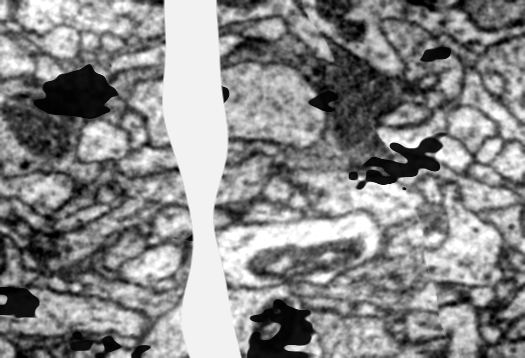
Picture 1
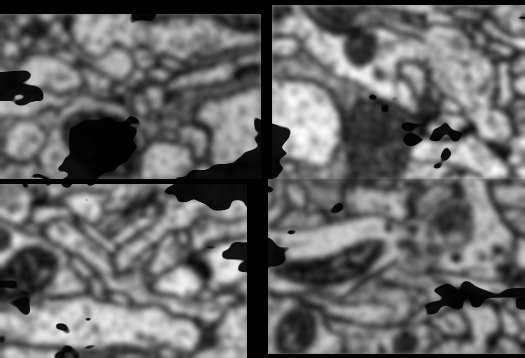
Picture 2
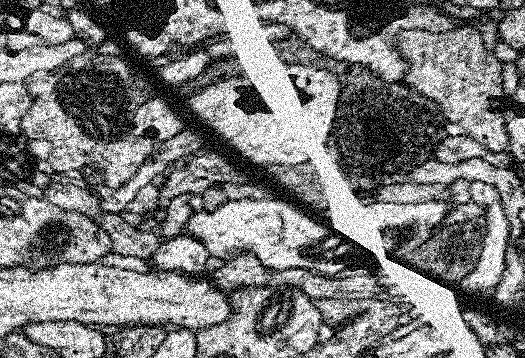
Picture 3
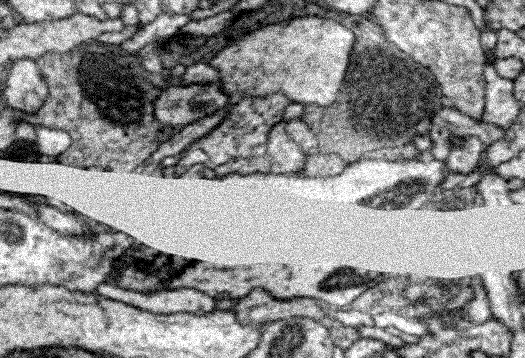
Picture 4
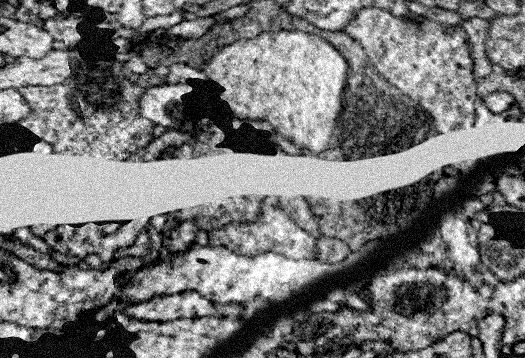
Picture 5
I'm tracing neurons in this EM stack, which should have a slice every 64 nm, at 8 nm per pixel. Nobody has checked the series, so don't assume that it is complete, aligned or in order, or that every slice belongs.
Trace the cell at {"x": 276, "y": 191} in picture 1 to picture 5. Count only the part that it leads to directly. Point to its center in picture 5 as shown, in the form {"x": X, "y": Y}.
{"x": 297, "y": 207}

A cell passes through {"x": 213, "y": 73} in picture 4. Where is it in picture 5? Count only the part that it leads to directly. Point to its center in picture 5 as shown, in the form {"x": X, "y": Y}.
{"x": 181, "y": 74}

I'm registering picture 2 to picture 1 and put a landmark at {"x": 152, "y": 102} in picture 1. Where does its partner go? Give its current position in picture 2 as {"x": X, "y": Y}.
{"x": 212, "y": 121}

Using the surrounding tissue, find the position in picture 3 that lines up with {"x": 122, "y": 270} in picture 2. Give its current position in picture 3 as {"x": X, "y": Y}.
{"x": 135, "y": 238}

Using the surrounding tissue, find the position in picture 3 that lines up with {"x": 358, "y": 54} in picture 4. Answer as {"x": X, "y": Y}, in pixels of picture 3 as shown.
{"x": 353, "y": 103}

